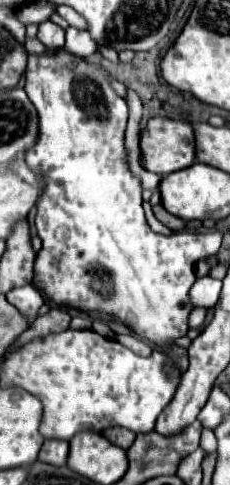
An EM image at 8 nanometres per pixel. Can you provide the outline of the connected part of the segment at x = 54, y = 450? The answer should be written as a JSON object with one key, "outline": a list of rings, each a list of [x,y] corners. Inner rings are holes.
{"outline":[[[47,439],[39,451],[39,461],[51,463],[51,465],[65,465],[69,453],[69,443],[63,439]]]}

